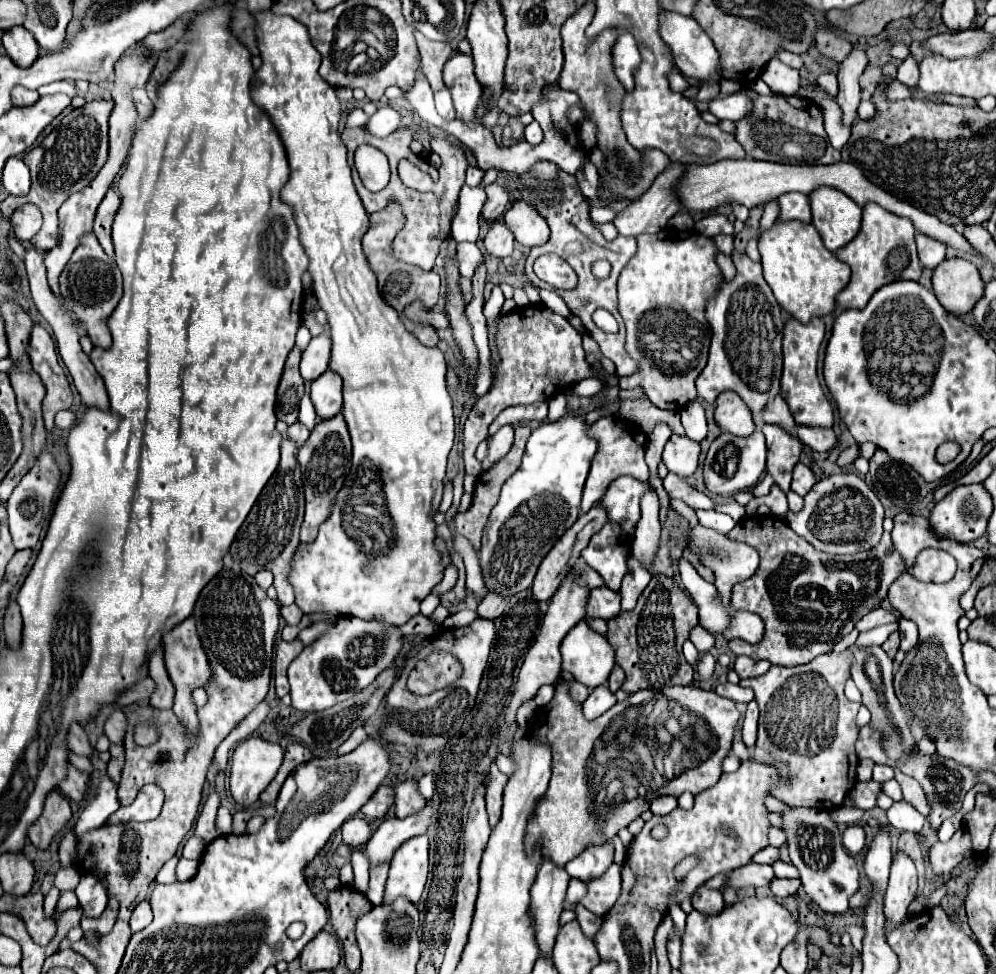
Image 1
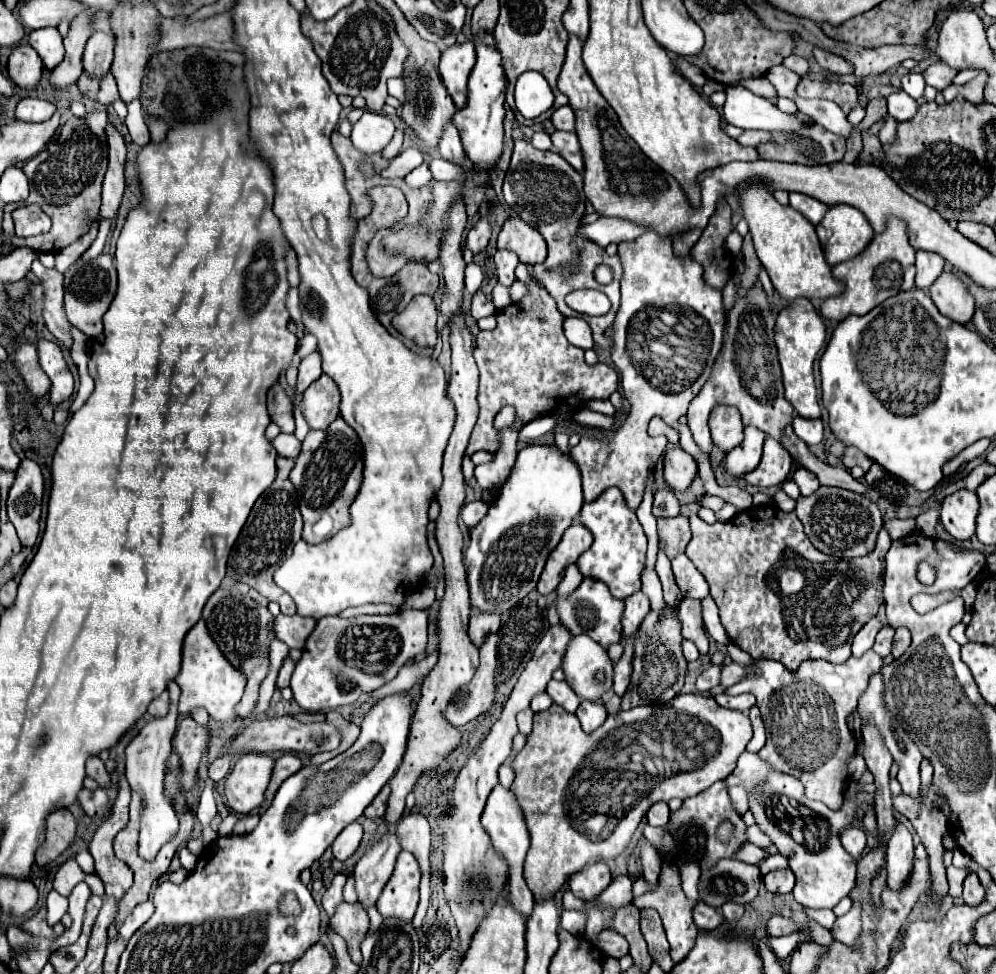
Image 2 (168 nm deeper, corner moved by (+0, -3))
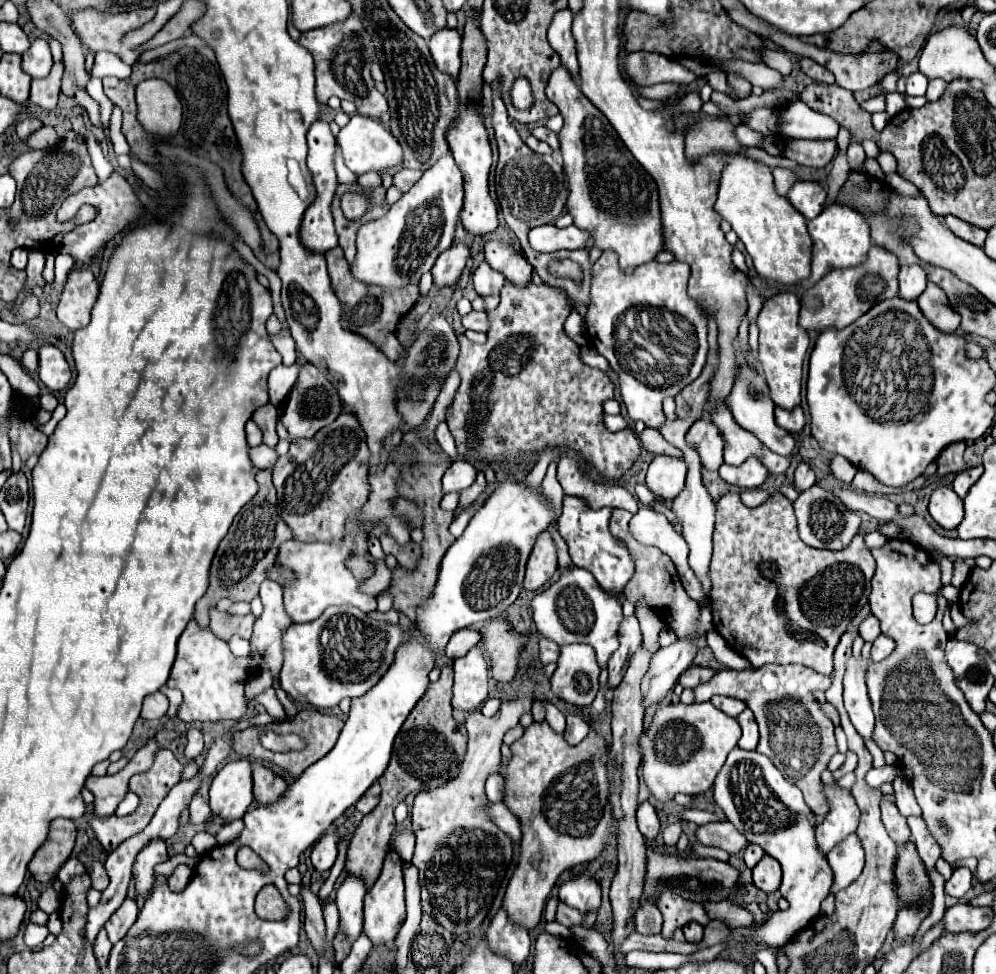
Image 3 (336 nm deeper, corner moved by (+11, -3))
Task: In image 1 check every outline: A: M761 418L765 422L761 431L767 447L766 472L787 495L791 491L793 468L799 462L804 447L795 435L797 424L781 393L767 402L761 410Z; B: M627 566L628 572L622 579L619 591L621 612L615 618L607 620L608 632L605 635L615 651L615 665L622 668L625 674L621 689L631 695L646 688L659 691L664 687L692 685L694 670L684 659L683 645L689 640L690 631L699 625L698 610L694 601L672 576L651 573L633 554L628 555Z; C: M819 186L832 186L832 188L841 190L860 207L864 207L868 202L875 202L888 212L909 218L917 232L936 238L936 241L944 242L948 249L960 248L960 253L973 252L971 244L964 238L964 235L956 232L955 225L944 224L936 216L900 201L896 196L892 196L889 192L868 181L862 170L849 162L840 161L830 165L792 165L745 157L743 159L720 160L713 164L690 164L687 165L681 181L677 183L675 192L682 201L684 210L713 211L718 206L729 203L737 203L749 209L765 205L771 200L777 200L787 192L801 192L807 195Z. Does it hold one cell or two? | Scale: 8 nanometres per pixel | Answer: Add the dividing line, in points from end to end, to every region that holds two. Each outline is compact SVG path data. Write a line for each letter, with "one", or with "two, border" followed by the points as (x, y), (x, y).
A: two, border (765, 423), (776, 423), (794, 435)
B: two, border (651, 573), (647, 586), (637, 597), (635, 605), (629, 610), (621, 611)
C: one

